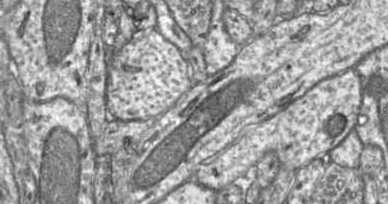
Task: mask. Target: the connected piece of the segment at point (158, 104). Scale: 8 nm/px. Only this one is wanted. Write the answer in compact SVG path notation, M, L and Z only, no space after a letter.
M155 28L137 40L128 41L109 62L106 85L107 110L109 116L117 120L157 119L177 104L192 86L186 55Z

